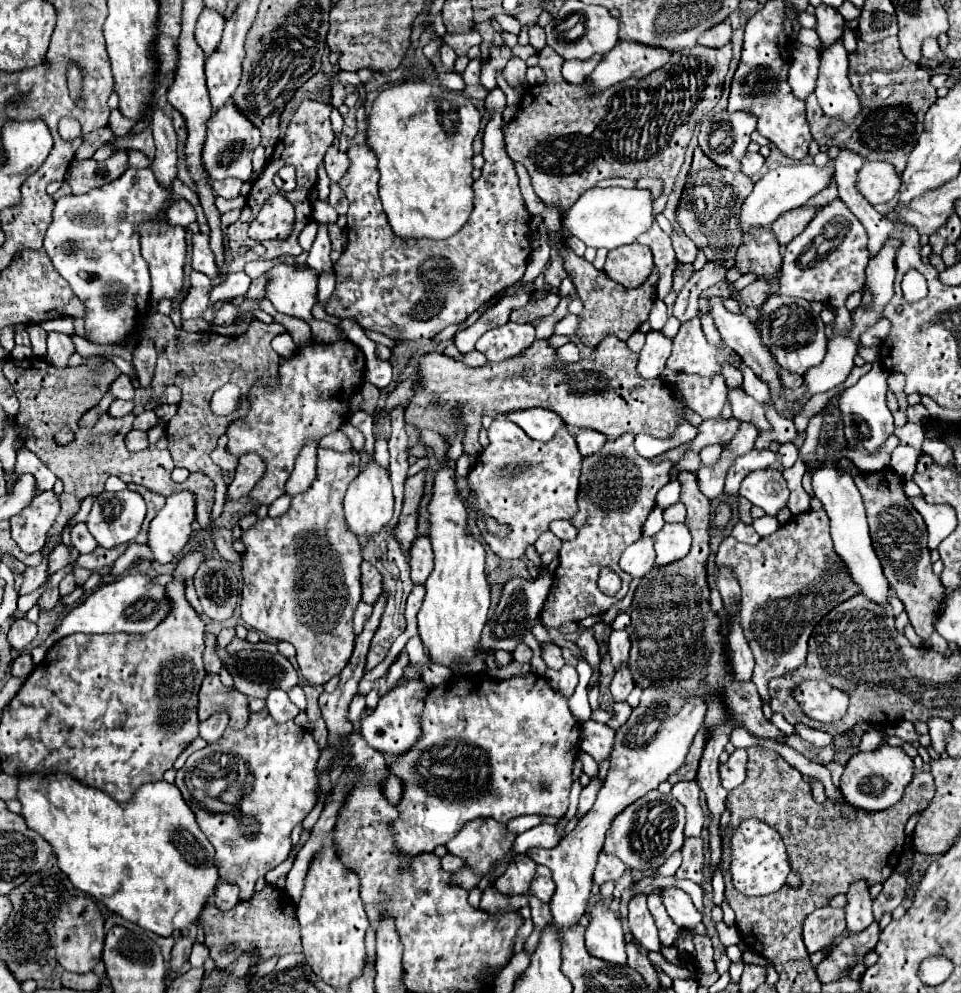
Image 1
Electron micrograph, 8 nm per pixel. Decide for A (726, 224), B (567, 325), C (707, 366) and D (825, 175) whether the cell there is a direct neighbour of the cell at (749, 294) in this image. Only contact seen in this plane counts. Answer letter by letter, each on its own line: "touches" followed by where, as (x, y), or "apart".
A: apart
B: apart
C: apart
D: apart

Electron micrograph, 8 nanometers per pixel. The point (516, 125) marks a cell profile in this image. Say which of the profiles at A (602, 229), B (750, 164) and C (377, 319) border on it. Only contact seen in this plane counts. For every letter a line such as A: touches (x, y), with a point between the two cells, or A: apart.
A: touches (576, 200)
B: apart
C: touches (504, 143)

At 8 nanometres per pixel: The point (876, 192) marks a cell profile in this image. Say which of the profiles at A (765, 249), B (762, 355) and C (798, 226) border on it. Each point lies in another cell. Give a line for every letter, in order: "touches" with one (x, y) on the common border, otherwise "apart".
A: apart
B: apart
C: apart

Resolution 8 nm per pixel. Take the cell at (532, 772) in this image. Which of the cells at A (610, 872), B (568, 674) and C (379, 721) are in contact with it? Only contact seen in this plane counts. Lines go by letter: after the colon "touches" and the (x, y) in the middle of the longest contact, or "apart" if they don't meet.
A: apart
B: touches (554, 688)
C: touches (421, 730)

